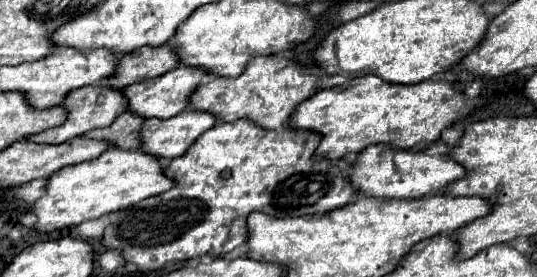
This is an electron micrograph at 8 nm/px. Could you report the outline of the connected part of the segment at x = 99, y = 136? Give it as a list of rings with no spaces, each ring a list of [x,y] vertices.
[[[122,112],[112,126],[108,128],[100,128],[100,130],[92,130],[86,132],[86,138],[94,138],[94,140],[106,140],[110,146],[114,148],[122,148],[122,150],[138,150],[140,148],[140,140],[138,140],[138,130],[142,126],[144,120],[140,120],[140,116],[134,116],[130,112]]]

